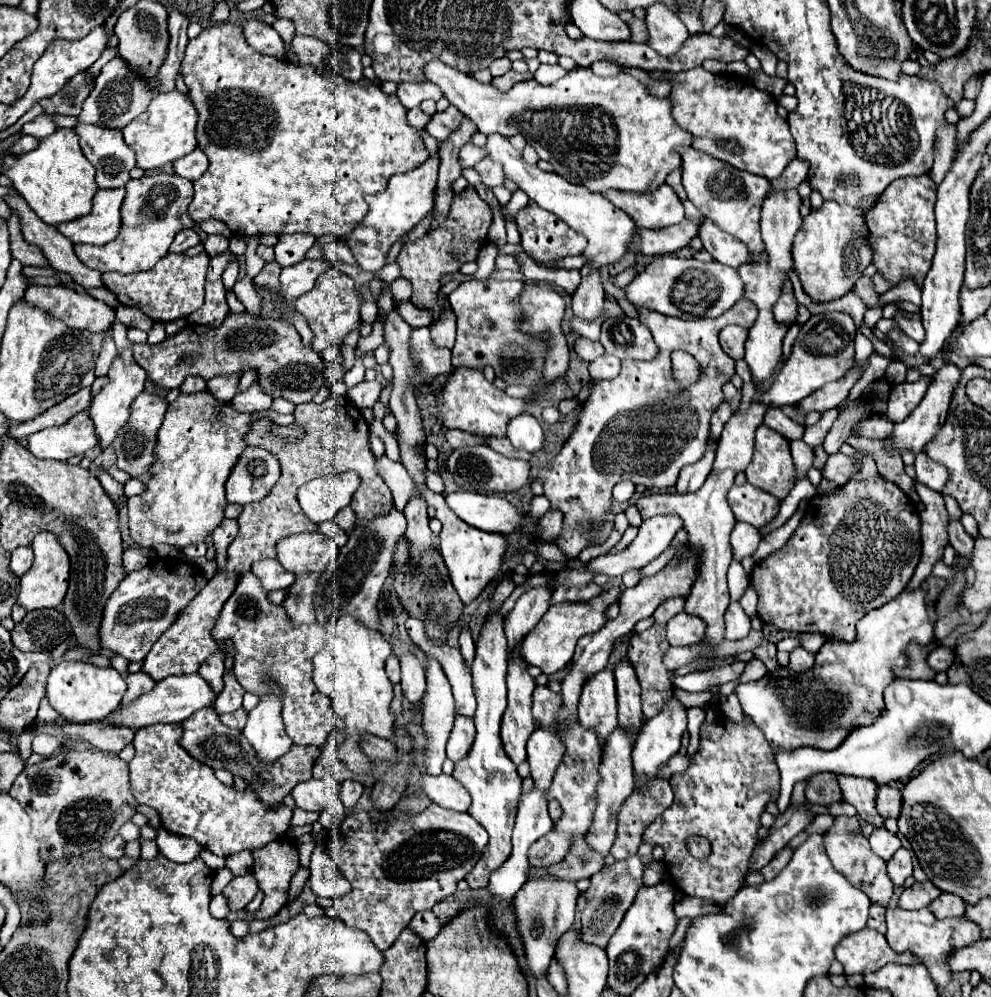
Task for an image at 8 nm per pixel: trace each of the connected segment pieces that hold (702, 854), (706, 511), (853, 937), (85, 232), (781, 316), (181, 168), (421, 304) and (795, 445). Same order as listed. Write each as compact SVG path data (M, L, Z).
M693 835L688 839L687 850L689 850L689 854L691 854L691 856L695 856L695 858L703 860L703 858L707 858L707 856L711 854L711 844L709 844L709 840L707 840L707 838Z
M761 392L753 396L753 402L747 410L737 410L723 428L719 446L717 446L717 460L713 462L713 472L707 476L705 484L693 494L645 494L637 498L635 506L641 518L651 518L655 514L679 514L685 522L685 530L689 532L689 544L701 546L701 566L697 570L697 580L693 584L691 594L685 600L685 612L699 616L707 624L707 638L709 642L717 644L723 640L723 614L729 606L729 590L727 590L727 568L731 564L731 544L729 534L735 526L733 510L727 504L727 492L733 486L733 478L737 472L745 472L749 460L753 458L753 444L755 444L755 430L763 424L763 416L767 412L765 404L759 402Z
M863 928L861 932L845 936L835 948L835 958L843 964L843 974L869 974L877 972L885 964L917 964L919 960L911 954L897 954L889 948L883 934Z
M125 188L97 190L93 198L93 212L57 226L73 244L97 244L103 246L119 236L121 230L121 204L125 200Z
M785 284L781 298L775 304L775 308L773 308L773 314L775 314L777 322L785 322L785 324L793 324L795 322L795 318L797 318L797 300L793 296L791 284Z
M195 148L191 154L175 160L173 166L175 166L177 176L183 176L183 178L193 182L193 180L197 180L197 178L201 178L205 174L209 162L207 162L207 156L199 148Z
M467 186L461 194L455 194L451 212L439 228L427 232L421 240L417 240L413 244L405 244L401 248L401 252L397 256L397 264L401 266L401 276L413 284L411 302L417 308L431 310L433 322L437 322L441 312L449 308L447 296L439 294L441 282L445 280L447 274L457 274L465 262L477 260L479 250L487 244L487 232L489 232L491 222L493 222L491 208L479 198L479 194L473 186Z
M795 440L795 442L791 442L791 454L793 454L797 476L807 474L807 470L811 468L811 462L813 462L811 446L807 446L803 440Z

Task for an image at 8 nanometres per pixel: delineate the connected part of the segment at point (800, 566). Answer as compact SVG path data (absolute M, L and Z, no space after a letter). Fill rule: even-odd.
M875 476L873 480L847 480L835 492L815 494L809 500L809 506L803 514L803 520L799 522L793 536L787 540L787 544L781 550L769 554L767 558L763 558L761 562L755 564L755 568L751 570L749 584L753 584L753 588L759 594L757 614L765 624L773 624L773 626L787 630L787 632L821 632L821 634L827 634L829 638L843 638L849 642L849 640L855 640L857 620L861 620L869 610L881 608L883 604L893 600L893 596L901 594L901 590L905 588L905 584L911 580L911 576L915 572L919 556L921 556L921 518L919 518L919 512L913 506L913 502L907 498L907 494L901 492L901 488L897 488L897 484L893 484L891 480L883 480L883 476Z

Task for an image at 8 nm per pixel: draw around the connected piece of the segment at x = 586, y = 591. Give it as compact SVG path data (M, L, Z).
M595 582L593 584L587 584L585 588L557 588L557 592L553 592L551 604L559 604L559 602L565 602L565 600L571 600L571 602L587 602L593 596L597 596L599 592L601 592L601 588Z

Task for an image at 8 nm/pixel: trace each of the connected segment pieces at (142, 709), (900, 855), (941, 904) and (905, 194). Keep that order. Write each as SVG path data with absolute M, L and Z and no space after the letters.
M199 674L191 676L167 676L165 680L157 682L153 690L141 694L137 700L131 704L119 708L113 718L107 718L105 722L111 726L129 726L129 728L141 728L141 726L151 726L159 722L183 722L187 720L193 712L213 706L217 694L207 686L207 682Z
M899 848L893 858L887 862L887 870L889 870L889 876L893 880L895 886L903 886L905 878L911 876L913 868L911 868L911 854L905 850L905 848Z
M943 892L933 904L929 906L937 918L947 918L947 916L963 916L965 914L965 902L959 896L953 896L949 892Z
M923 176L899 178L887 186L877 204L865 212L865 224L869 228L869 246L873 250L873 266L877 272L897 286L903 278L913 278L913 282L921 288L921 280L925 280L931 260L935 254L935 192L937 184Z

